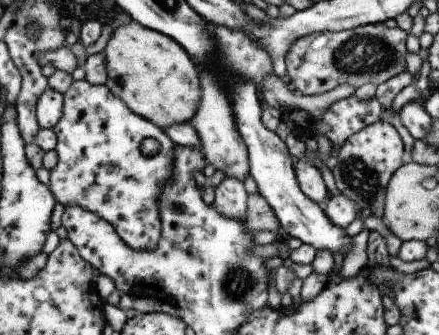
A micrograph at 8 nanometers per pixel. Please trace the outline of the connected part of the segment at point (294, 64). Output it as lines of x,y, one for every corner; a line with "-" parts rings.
383,23
355,27
342,32
310,34
292,43
286,53
286,82
303,95
326,93
338,85
352,85
355,89
366,83
378,86
407,69
406,37
409,32
398,26
388,29

